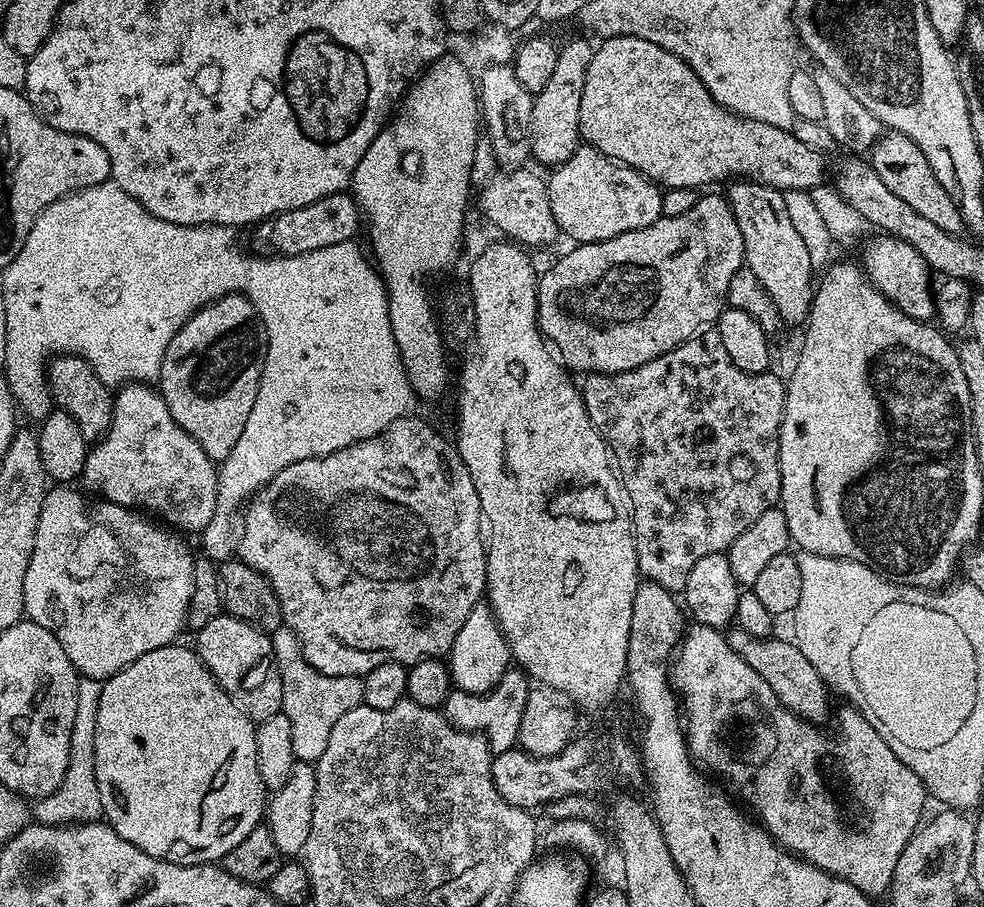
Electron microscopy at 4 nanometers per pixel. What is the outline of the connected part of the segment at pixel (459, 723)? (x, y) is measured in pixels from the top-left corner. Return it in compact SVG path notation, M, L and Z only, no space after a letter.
M509 667L499 684L486 694L470 694L454 690L446 698L443 706L444 717L463 732L479 732L486 738L488 751L495 754L517 747L518 726L522 723L522 710L526 710L526 698L530 687L529 677L519 667Z

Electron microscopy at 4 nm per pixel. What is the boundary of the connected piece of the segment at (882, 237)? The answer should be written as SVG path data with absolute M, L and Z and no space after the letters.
M880 234L877 237L877 240L870 241L864 248L862 267L865 276L891 304L897 304L907 316L915 320L931 321L936 310L936 301L934 287L928 281L930 269L927 262L905 240L889 234Z

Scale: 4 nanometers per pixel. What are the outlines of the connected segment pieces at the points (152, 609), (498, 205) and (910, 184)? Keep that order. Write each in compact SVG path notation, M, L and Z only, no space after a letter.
M56 486L44 493L34 554L24 579L24 610L27 619L58 638L66 658L70 658L81 677L103 682L142 658L142 654L173 643L179 637L176 635L185 631L194 555L175 531L153 522L147 515L108 500L89 498L74 489Z
M521 166L511 170L501 171L492 177L487 185L479 189L480 212L496 228L501 228L505 232L509 241L515 242L525 249L544 248L547 244L552 244L556 236L561 235L560 227L556 225L554 214L550 210L550 194L548 193L547 179L536 172L531 172L531 167Z
M885 131L871 148L870 163L878 178L882 178L882 182L889 188L890 194L898 194L898 198L902 198L902 202L918 210L922 218L942 226L942 230L953 234L959 233L961 231L959 228L965 227L956 200L944 189L942 182L934 178L934 170L930 170L930 162L926 162L926 154L922 154L922 150L918 150L918 146L914 146L914 142L906 138L906 134Z

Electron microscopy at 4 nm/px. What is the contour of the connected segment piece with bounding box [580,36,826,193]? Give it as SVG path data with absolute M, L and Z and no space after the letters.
M609 36L595 45L590 58L590 70L586 70L586 86L582 86L582 110L580 111L580 135L589 148L596 148L618 164L633 168L661 189L703 189L703 184L715 180L731 181L733 178L755 180L778 188L781 192L807 192L825 183L824 159L810 146L798 142L787 128L775 128L766 122L751 120L723 108L706 90L706 86L690 70L682 58L646 42L637 36Z

